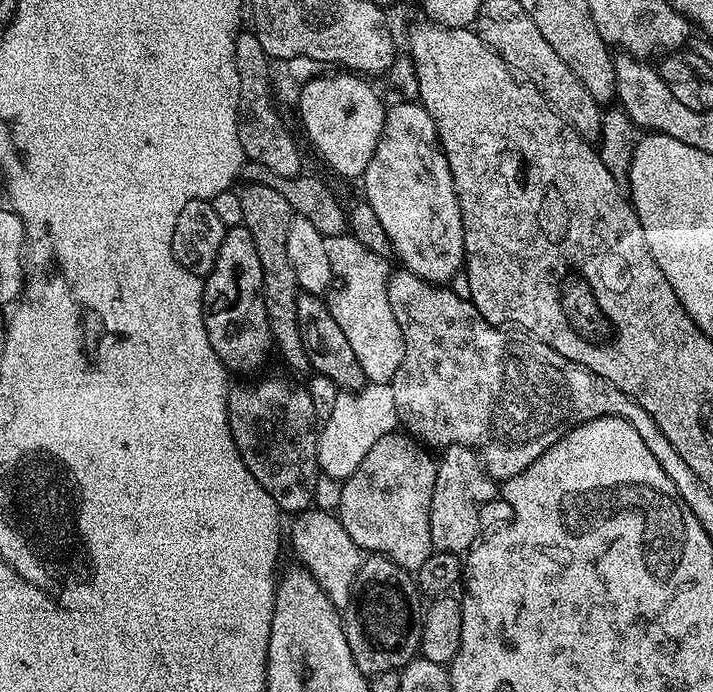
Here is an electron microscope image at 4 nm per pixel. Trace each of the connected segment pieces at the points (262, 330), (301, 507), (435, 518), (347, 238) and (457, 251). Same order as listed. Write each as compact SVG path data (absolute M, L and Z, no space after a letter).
M229 227L222 238L218 258L211 272L202 280L202 313L208 335L208 346L214 350L217 361L236 372L248 372L264 360L268 348L273 347L272 332L268 328L268 315L262 295L262 262L258 262L258 250L254 238L246 227Z
M264 376L261 380L256 380L253 384L236 384L233 383L228 390L228 400L226 403L226 427L230 430L232 435L232 447L234 451L240 455L240 460L246 462L246 470L248 475L256 479L256 484L262 486L262 490L266 494L270 494L273 505L279 508L281 513L299 514L308 511L313 507L314 501L312 500L316 496L316 483L320 480L320 460L322 464L322 436L318 431L318 424L316 428L316 415L318 415L318 409L316 404L312 401L311 391L307 387L295 388L288 380L283 380L280 376Z
M454 444L451 448L443 449L436 465L436 481L434 482L434 494L430 502L430 538L432 547L437 552L467 553L473 544L477 543L476 531L480 528L480 511L491 502L497 499L498 484L489 476L484 465L480 463L479 456L471 448L464 448L460 444Z
M350 234L326 236L324 241L332 271L332 286L326 293L330 314L334 322L338 322L342 334L346 334L346 342L350 342L354 358L358 358L358 366L362 366L365 381L370 384L389 383L394 374L398 374L404 353L402 330L398 326L398 318L394 318L394 310L390 310L389 261L374 254L374 250L366 250L366 246L362 246L362 242Z
M419 102L400 103L404 104L396 104L393 108L391 105L384 113L380 141L362 177L363 199L374 210L382 230L386 230L395 259L400 259L404 263L401 265L418 278L444 286L456 271L461 271L464 263L464 223L460 217L460 203L430 114Z

